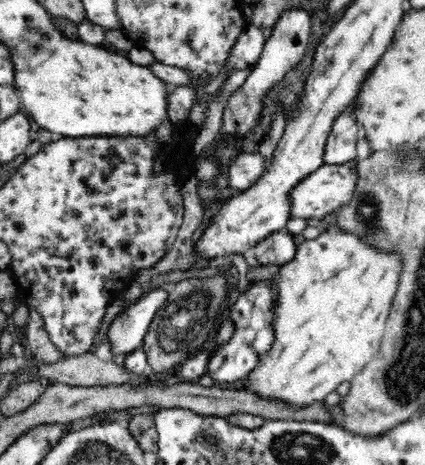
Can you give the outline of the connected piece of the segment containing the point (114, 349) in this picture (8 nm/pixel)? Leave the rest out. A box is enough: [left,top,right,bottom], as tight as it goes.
[107,284,170,356]

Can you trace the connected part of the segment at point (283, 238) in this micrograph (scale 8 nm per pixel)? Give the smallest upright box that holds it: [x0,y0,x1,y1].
[253,230,297,266]

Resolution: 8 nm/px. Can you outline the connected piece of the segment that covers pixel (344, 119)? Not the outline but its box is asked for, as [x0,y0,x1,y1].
[323,104,357,164]

